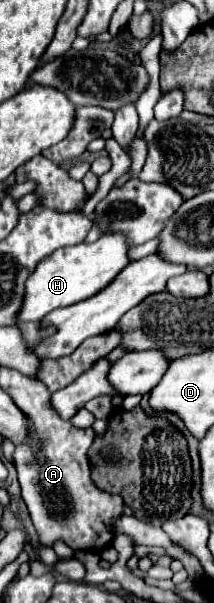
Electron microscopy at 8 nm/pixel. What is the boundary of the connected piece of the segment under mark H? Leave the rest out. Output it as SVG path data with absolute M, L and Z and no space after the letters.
M122 232L102 234L92 244L74 244L58 248L50 258L42 260L36 272L28 278L26 298L18 314L18 322L30 322L30 320L38 322L54 308L70 306L98 294L130 264L128 250L130 250L128 238Z

